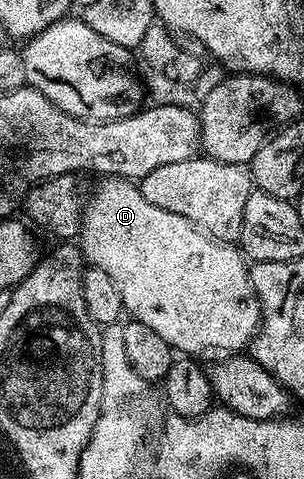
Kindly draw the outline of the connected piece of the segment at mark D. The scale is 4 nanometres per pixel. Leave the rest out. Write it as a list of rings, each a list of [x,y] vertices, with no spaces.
[[[104,176],[99,179],[96,191],[87,195],[84,204],[84,215],[80,221],[80,232],[78,245],[80,253],[84,255],[84,261],[88,266],[97,266],[114,280],[114,288],[118,288],[118,296],[122,296],[124,310],[127,311],[135,321],[146,324],[153,332],[158,332],[166,344],[172,346],[173,351],[184,356],[201,356],[207,350],[224,350],[220,352],[240,352],[249,345],[260,328],[260,302],[252,292],[252,281],[248,275],[250,266],[243,253],[231,242],[221,242],[210,234],[205,234],[199,226],[194,225],[190,220],[178,216],[178,212],[166,212],[166,208],[158,208],[158,204],[150,204],[146,196],[142,196],[139,185],[135,181],[118,178],[115,176]]]

